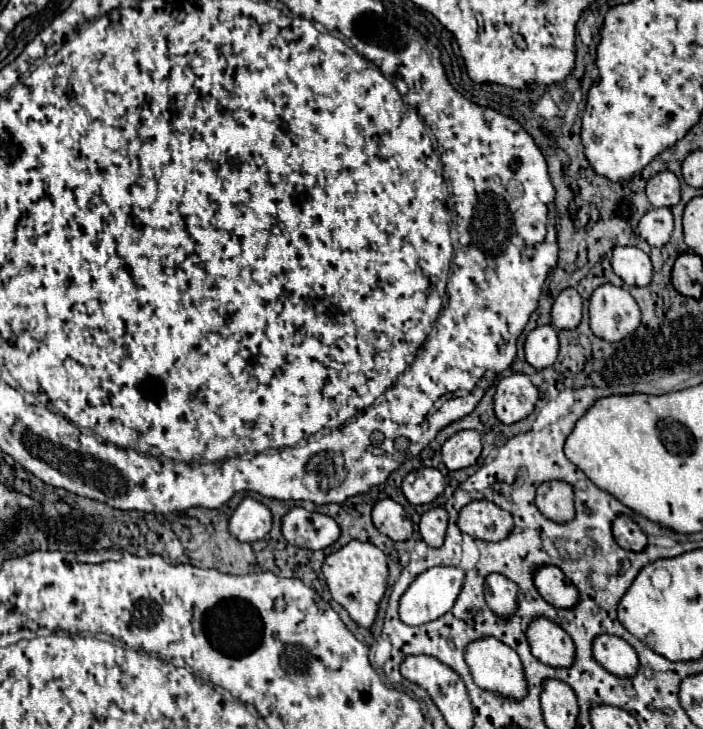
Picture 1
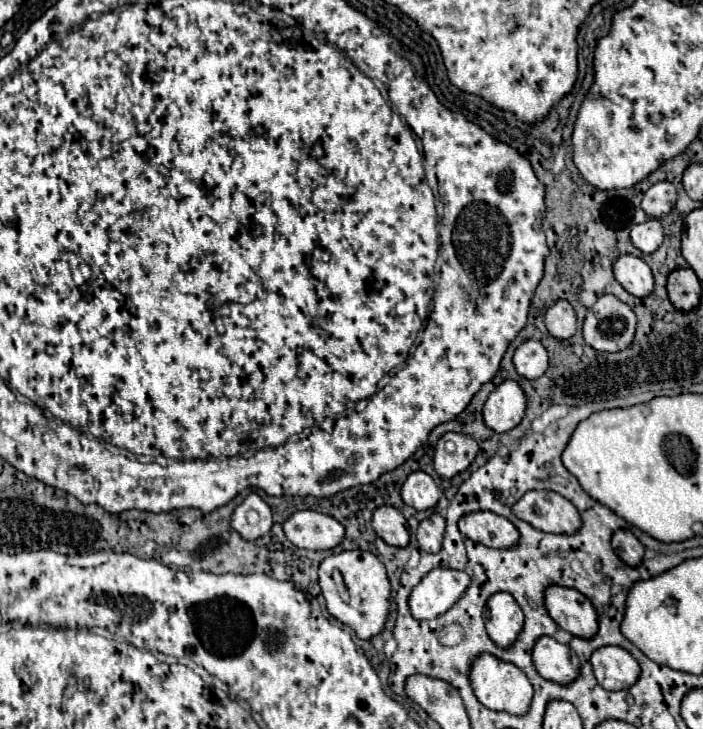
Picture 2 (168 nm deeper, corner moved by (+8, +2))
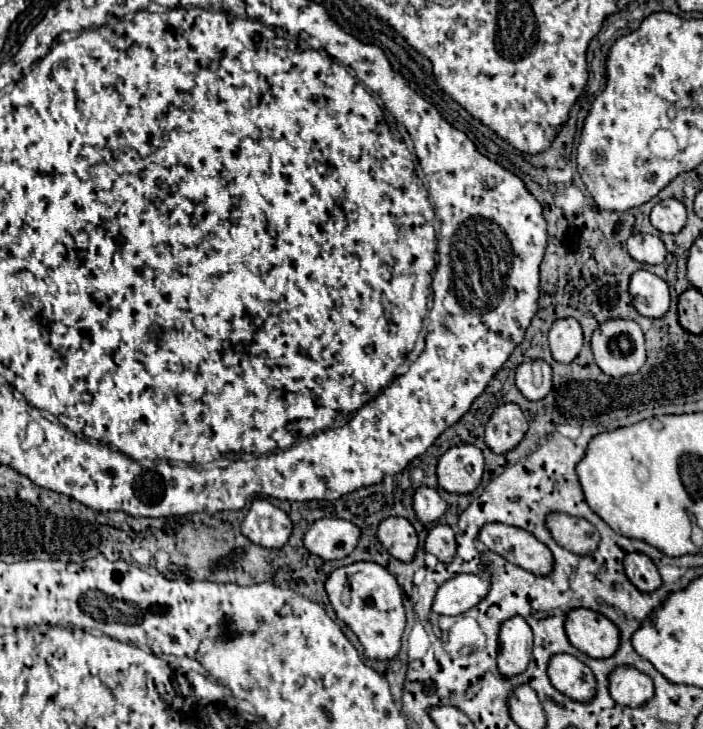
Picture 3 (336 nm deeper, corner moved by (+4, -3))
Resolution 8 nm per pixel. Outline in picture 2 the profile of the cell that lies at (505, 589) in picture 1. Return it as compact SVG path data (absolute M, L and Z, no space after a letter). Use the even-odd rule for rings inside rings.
M494 593L486 605L486 629L490 639L508 649L524 627L524 613L510 593Z

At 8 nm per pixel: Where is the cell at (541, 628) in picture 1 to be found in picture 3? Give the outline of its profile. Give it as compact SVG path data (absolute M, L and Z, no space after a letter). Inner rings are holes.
M554 654L550 658L548 678L556 690L576 702L588 702L596 692L596 678L592 676L592 670L570 654Z

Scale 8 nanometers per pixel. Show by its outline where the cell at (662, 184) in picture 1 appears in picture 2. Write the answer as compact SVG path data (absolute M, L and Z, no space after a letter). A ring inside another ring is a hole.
M668 181L652 185L642 199L642 209L646 215L660 219L662 215L668 215L676 203L676 187Z

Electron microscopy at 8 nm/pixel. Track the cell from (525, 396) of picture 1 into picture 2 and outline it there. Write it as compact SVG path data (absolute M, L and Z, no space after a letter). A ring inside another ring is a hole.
M508 379L490 393L482 409L482 415L484 415L484 423L492 431L506 433L522 421L524 411L526 411L524 391L516 381Z

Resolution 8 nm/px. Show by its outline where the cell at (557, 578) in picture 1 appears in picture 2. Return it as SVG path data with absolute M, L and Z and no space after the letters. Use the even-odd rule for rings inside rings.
M550 585L544 597L550 617L564 631L580 639L592 639L592 635L596 635L596 609L580 591Z

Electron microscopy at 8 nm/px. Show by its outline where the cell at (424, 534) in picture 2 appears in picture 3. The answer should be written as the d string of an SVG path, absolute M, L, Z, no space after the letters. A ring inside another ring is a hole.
M438 524L434 526L424 542L424 550L428 554L434 554L440 562L452 562L454 552L456 552L456 540L454 540L454 530L448 524Z

